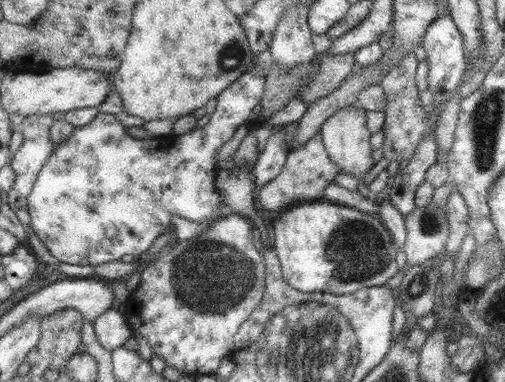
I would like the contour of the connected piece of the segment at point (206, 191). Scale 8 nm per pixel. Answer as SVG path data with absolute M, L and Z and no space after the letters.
M255 63L250 65L230 86L220 91L220 94L215 98L216 106L212 114L210 114L208 122L202 127L194 128L190 132L181 135L158 135L146 139L136 139L128 135L127 127L120 124L114 116L98 111L98 114L94 115L94 119L90 123L81 127L74 127L74 130L66 139L62 139L52 147L52 151L44 161L44 165L40 167L38 175L36 175L36 179L32 184L31 192L26 198L26 211L28 212L29 226L32 228L32 232L40 239L40 242L46 247L50 255L60 263L96 267L100 263L118 261L123 255L132 255L135 259L143 257L148 248L152 246L153 240L156 240L158 236L164 234L170 228L169 219L172 216L180 216L185 220L198 223L212 223L217 220L222 199L214 187L214 177L216 177L218 169L214 157L222 144L234 134L234 130L238 126L246 124L245 122L250 116L252 108L258 107L264 90L264 81L265 76L262 74L262 68Z

